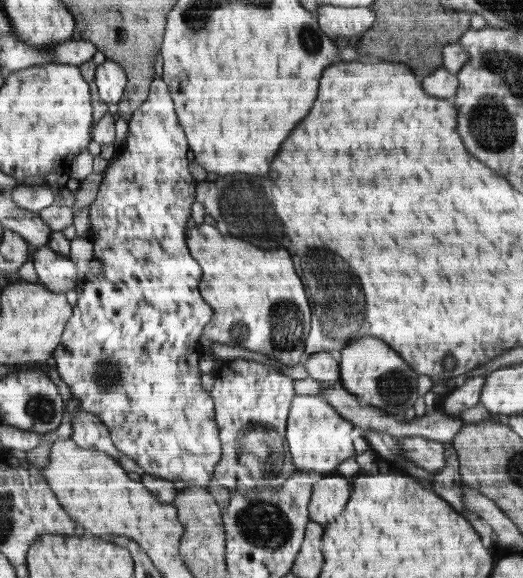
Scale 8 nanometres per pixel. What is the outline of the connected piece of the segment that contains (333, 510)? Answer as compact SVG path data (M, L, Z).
M325 475L317 481L309 503L311 519L319 524L327 525L335 521L337 515L345 509L351 497L351 485L341 475Z

